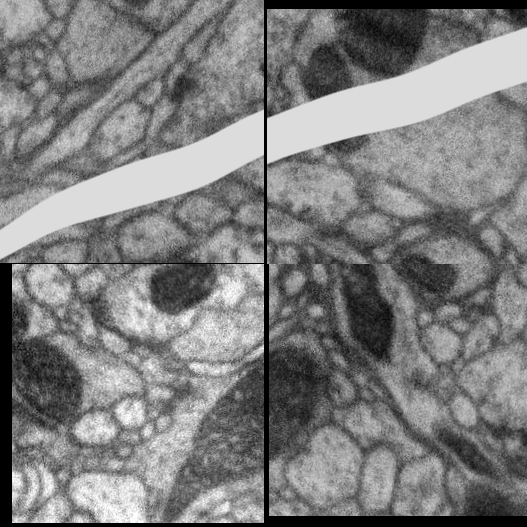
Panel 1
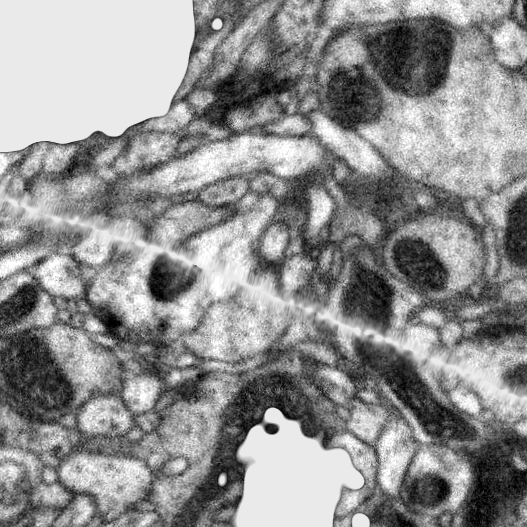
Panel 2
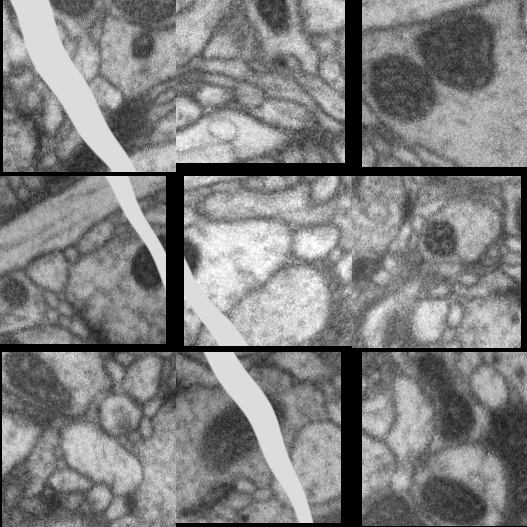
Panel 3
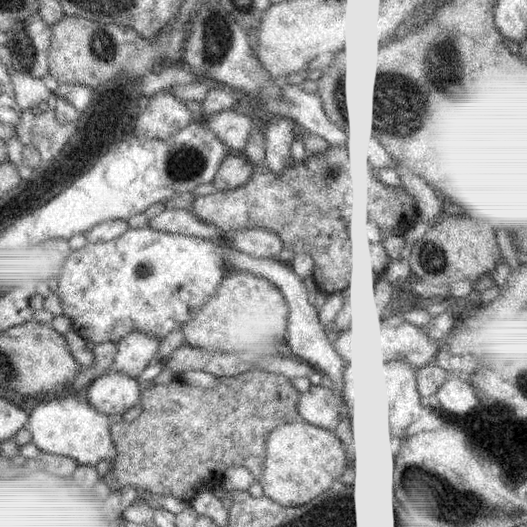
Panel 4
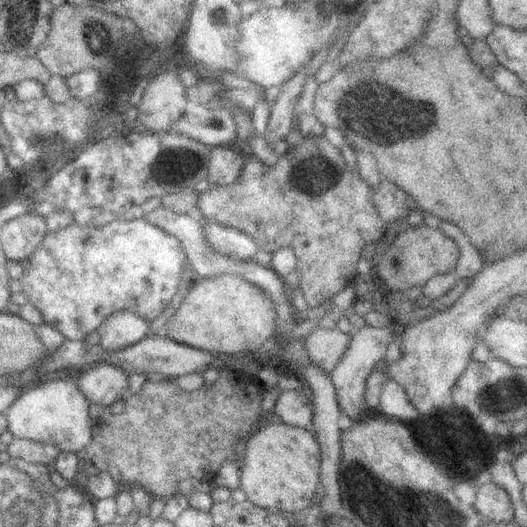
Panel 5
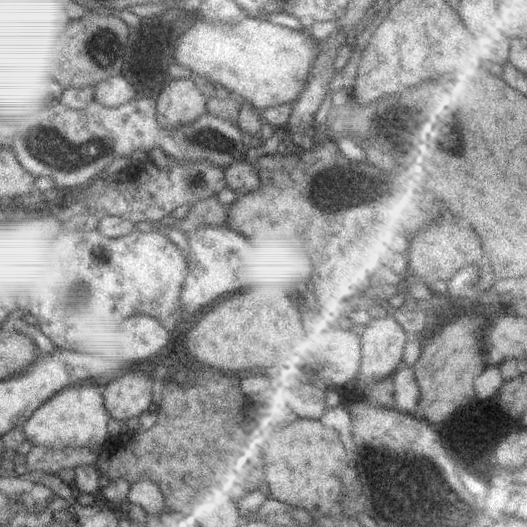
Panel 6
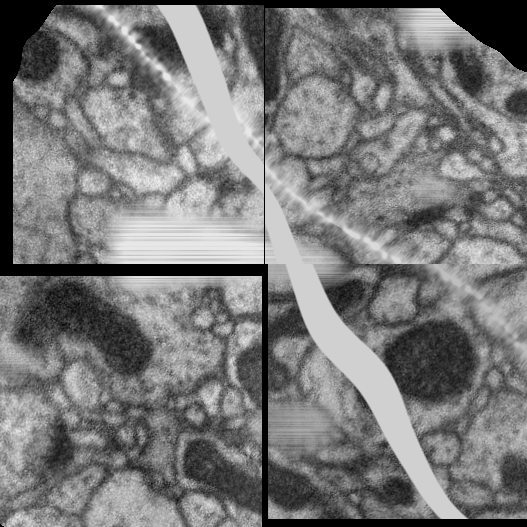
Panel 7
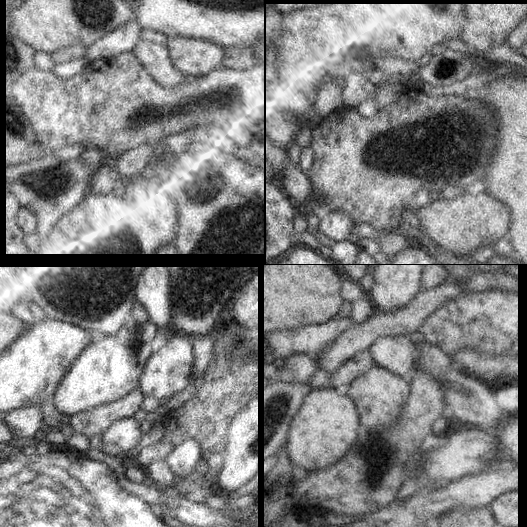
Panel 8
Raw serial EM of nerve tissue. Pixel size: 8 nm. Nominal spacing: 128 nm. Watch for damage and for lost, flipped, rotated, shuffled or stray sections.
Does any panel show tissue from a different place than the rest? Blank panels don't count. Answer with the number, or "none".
none

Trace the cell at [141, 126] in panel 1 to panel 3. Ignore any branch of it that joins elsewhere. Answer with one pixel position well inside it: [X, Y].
[183, 111]

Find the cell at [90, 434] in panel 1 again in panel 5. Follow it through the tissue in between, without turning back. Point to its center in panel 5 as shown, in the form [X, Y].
[103, 385]

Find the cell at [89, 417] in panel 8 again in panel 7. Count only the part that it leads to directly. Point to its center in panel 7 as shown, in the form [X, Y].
[522, 238]

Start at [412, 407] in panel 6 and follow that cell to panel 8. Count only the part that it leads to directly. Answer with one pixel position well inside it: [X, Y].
[399, 354]

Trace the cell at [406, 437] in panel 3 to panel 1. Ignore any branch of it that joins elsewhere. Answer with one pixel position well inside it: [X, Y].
[381, 468]

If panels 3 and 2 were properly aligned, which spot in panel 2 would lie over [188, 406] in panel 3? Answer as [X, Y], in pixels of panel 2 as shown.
[214, 401]

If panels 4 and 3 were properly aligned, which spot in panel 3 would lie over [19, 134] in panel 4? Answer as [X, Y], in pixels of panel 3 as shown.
[31, 142]

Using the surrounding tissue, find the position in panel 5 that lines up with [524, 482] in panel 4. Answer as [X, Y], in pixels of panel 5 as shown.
[469, 495]

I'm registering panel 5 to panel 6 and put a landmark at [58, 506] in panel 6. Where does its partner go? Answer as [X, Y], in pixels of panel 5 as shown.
[44, 488]

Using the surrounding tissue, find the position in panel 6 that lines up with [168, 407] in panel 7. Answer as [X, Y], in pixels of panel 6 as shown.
[280, 161]

